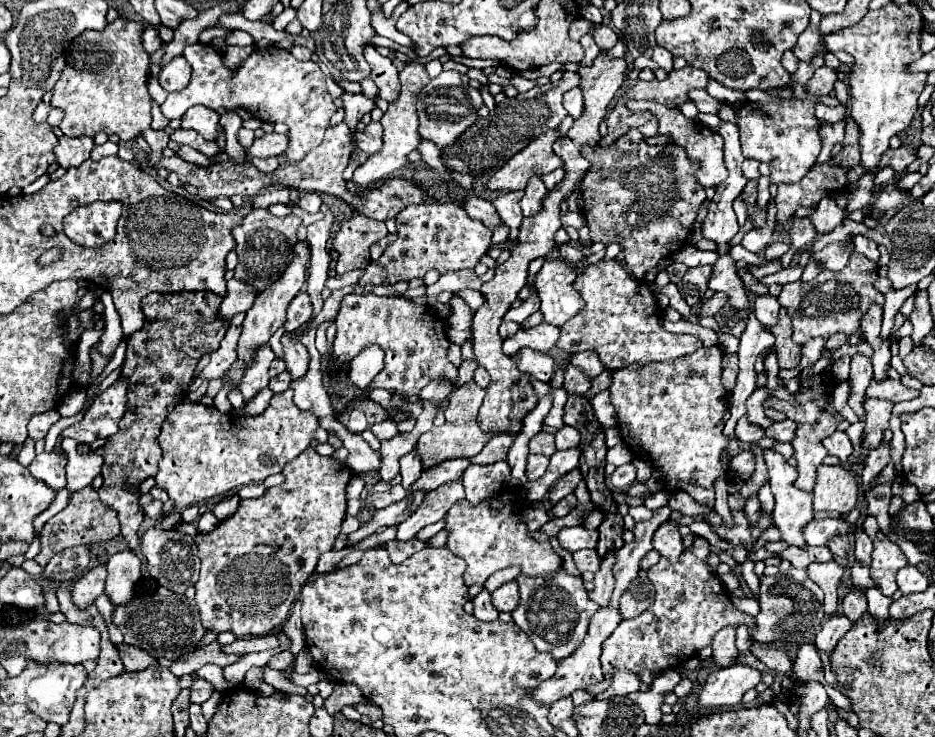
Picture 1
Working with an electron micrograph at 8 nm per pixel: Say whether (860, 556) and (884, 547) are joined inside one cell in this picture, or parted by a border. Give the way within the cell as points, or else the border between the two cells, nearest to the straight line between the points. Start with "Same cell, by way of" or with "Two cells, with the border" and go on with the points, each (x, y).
Two cells, with the border (862, 524), (863, 530), (872, 539), (874, 546), (870, 566)

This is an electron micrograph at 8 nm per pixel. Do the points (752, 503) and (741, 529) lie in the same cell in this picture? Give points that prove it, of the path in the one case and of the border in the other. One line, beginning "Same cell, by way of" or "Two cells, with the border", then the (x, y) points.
Two cells, with the border (744, 511), (745, 516), (747, 516), (748, 518), (750, 527), (757, 526), (762, 511)

